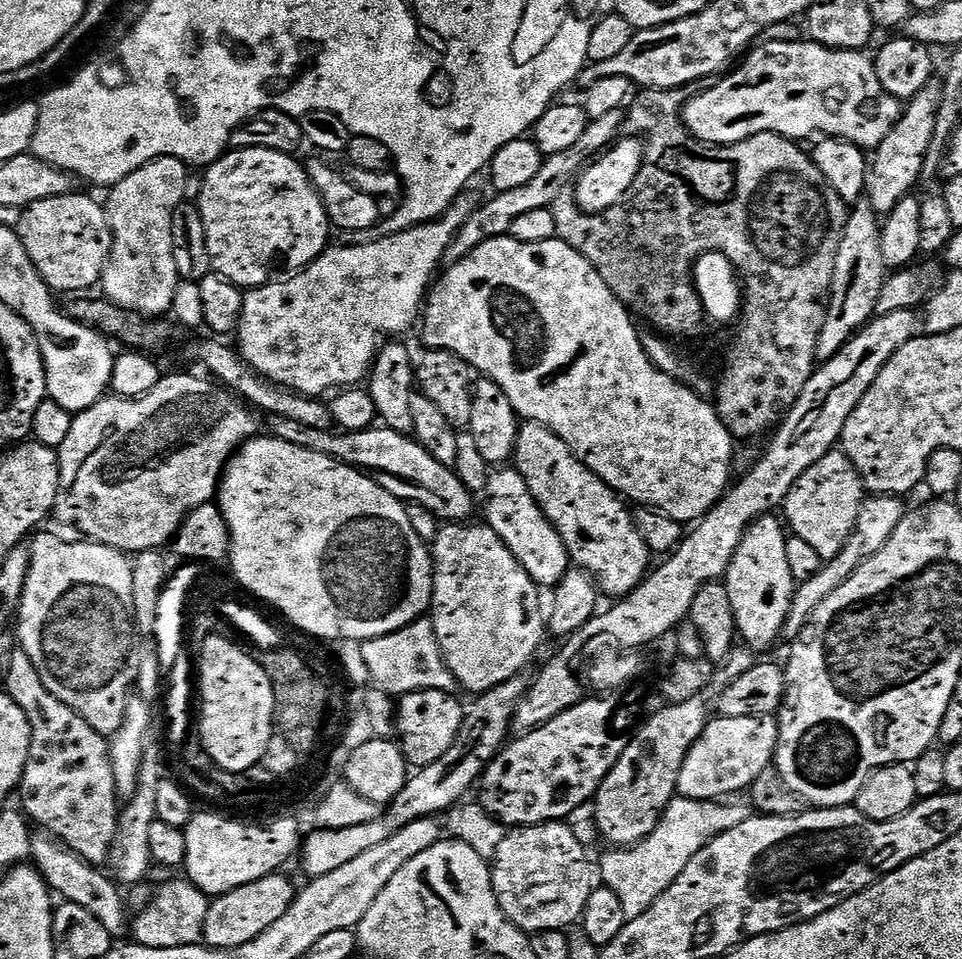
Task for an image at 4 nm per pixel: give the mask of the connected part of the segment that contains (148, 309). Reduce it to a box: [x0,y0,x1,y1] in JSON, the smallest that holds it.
[100,156,188,318]

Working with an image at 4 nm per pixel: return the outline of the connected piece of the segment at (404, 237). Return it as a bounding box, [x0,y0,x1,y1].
[238,194,476,398]

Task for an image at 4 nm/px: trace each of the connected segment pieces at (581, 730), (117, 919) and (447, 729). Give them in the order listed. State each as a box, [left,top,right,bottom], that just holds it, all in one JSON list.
[[478,694,634,828],[31,838,124,930],[394,689,464,770]]

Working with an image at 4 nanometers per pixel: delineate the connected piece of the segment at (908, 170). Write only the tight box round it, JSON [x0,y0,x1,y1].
[866,81,941,216]

